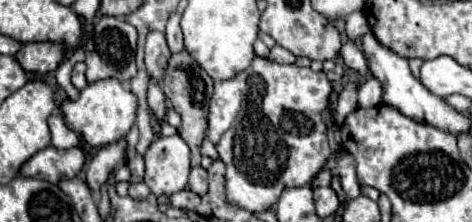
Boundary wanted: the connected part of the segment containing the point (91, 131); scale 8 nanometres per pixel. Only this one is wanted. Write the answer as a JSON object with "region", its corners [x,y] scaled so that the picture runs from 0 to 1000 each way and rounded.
{"region":[[[208,360],[199,378],[186,378],[174,414],[169,441],[157,450],[140,450],[131,477],[131,523],[140,541],[140,559],[165,595],[191,658],[229,658],[237,640],[250,640],[254,622],[263,622],[275,577],[288,550],[288,495],[292,495],[292,450],[288,432],[263,396],[263,378],[254,360]]]}

